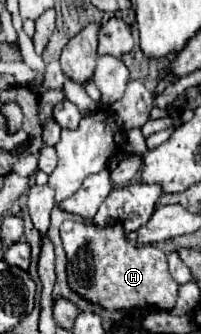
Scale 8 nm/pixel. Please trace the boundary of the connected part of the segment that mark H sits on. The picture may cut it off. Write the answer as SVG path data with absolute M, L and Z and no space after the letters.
M64 221L60 237L68 257L68 285L86 301L100 305L106 311L128 311L146 305L170 311L176 305L178 283L168 271L166 255L154 245L140 251L124 237L122 227L98 227L90 221Z

